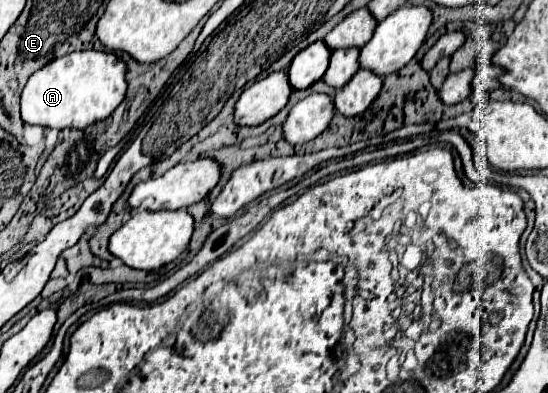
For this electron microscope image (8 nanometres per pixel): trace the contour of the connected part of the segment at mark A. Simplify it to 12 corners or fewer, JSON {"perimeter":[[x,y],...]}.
{"perimeter":[[73,51],[21,93],[27,125],[85,129],[125,99],[127,63]]}

